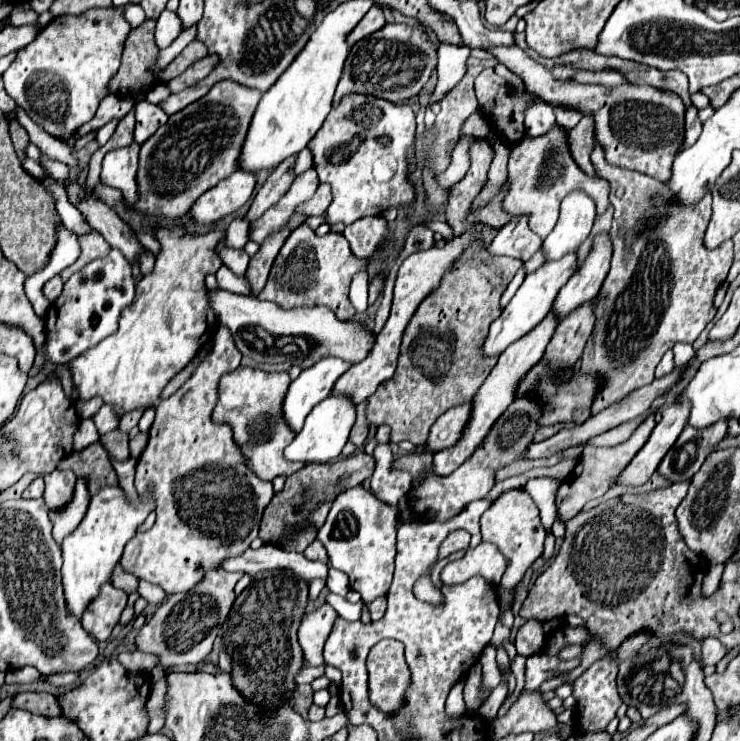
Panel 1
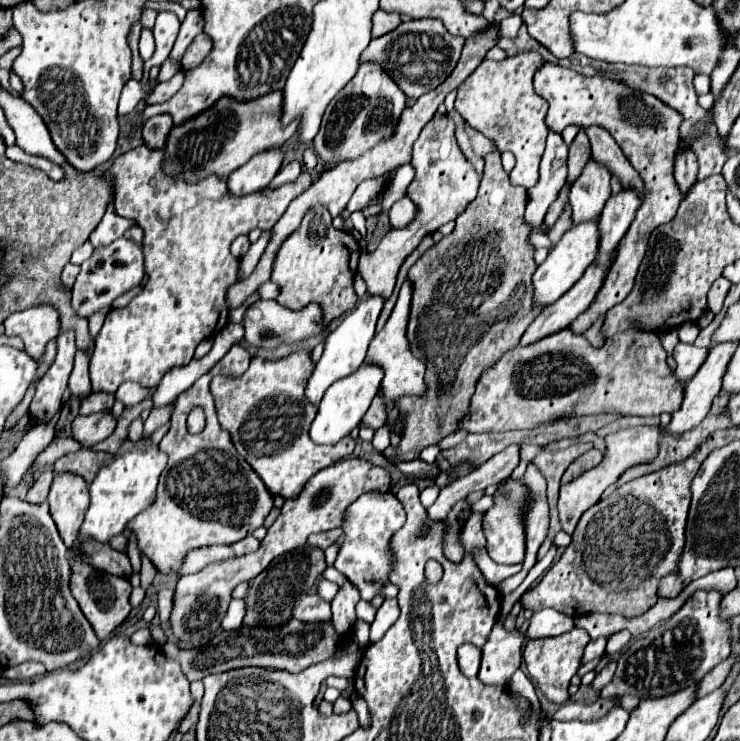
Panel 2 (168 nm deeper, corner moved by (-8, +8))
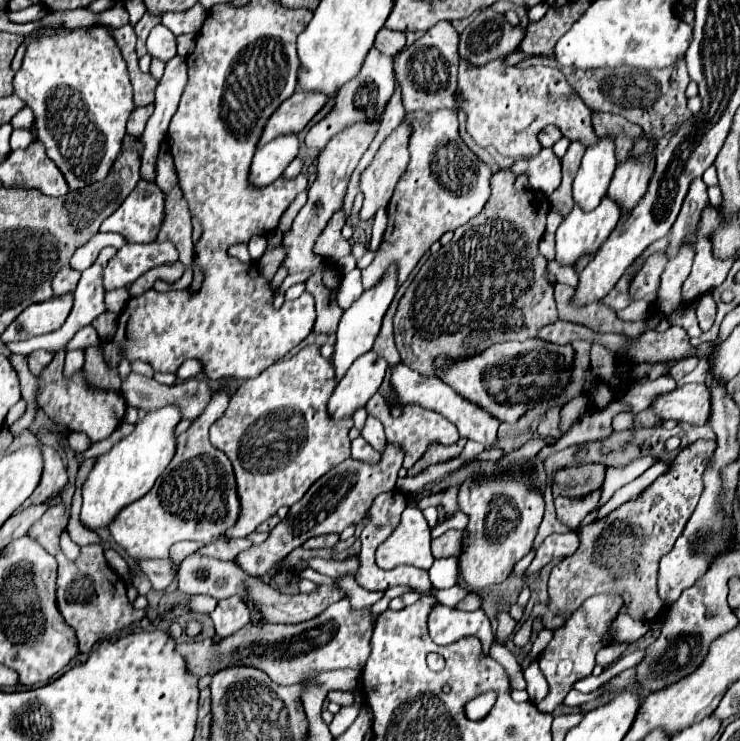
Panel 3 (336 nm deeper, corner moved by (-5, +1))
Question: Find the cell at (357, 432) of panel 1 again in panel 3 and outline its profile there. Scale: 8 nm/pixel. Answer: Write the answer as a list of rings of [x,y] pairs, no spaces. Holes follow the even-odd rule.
[[[375,393],[367,401],[367,413],[377,417],[379,421],[383,421],[387,441],[393,441],[393,445],[401,445],[405,449],[405,469],[413,467],[415,461],[419,461],[421,455],[429,449],[429,445],[435,445],[435,443],[453,445],[453,443],[457,443],[457,427],[453,423],[449,423],[443,415],[429,411],[429,409],[423,409],[419,405],[405,405],[405,407],[401,407],[401,411],[403,411],[401,417],[397,417],[397,419],[391,417],[389,407],[387,407],[381,393]]]

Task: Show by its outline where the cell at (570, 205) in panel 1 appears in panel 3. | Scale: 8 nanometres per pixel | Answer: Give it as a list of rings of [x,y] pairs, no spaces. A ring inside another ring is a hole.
[[[611,135],[599,137],[597,143],[587,147],[573,183],[573,199],[581,209],[593,211],[599,205],[601,197],[607,193],[615,167],[615,139]]]

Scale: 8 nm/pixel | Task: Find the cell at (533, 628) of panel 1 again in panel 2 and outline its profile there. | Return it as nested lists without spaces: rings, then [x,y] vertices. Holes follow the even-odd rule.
[[[574,628],[566,634],[552,636],[552,638],[536,638],[528,640],[524,646],[524,662],[530,680],[540,688],[540,692],[552,702],[552,704],[564,704],[568,700],[568,686],[570,678],[576,674],[580,666],[580,658],[584,652],[584,646],[590,642],[590,636],[582,628]]]

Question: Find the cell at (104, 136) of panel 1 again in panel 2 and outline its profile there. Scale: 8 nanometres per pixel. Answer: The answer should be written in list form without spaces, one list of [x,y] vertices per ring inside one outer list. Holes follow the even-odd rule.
[[[158,12],[156,24],[152,28],[154,38],[156,38],[156,52],[154,52],[154,56],[148,62],[144,62],[143,78],[140,81],[142,85],[148,82],[149,70],[152,66],[160,66],[170,56],[170,50],[174,46],[176,34],[178,34],[178,28],[180,28],[180,20],[178,20],[176,14],[172,14],[172,12]]]

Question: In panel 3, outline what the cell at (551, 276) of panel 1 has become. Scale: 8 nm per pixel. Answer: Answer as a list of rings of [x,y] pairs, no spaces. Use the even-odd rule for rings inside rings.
[[[605,195],[601,199],[601,205],[593,211],[583,211],[579,205],[575,205],[557,229],[557,261],[573,265],[581,255],[597,251],[605,243],[609,233],[615,229],[619,217],[621,217],[621,207],[609,195]]]

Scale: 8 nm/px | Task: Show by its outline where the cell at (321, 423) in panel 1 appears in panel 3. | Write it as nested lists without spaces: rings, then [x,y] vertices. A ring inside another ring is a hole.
[[[369,351],[361,355],[335,387],[329,399],[329,415],[333,419],[351,417],[359,407],[369,401],[371,395],[377,393],[383,383],[385,371],[387,361],[379,353]]]

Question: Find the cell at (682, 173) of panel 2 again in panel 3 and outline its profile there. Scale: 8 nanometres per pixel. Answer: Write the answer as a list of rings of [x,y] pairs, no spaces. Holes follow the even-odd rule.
[[[697,177],[697,181],[693,181],[693,185],[689,187],[689,193],[685,197],[685,205],[681,207],[681,213],[671,229],[671,241],[667,247],[667,265],[661,273],[661,285],[657,291],[657,301],[655,301],[655,315],[659,319],[667,319],[681,303],[681,285],[687,279],[689,271],[691,271],[691,263],[695,257],[695,239],[697,239],[697,229],[699,229],[699,221],[701,221],[701,211],[709,205],[709,197],[707,197],[707,185],[703,183],[701,177]]]

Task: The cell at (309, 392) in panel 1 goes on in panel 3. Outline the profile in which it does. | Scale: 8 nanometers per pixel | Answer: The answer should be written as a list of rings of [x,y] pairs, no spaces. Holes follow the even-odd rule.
[[[389,265],[389,269],[385,271],[385,275],[381,277],[381,281],[379,281],[375,287],[367,289],[367,291],[343,313],[341,323],[339,323],[339,329],[337,329],[335,353],[333,353],[333,357],[331,357],[331,363],[333,363],[335,371],[337,371],[337,379],[341,379],[341,377],[345,375],[345,371],[353,365],[353,361],[355,361],[357,357],[361,357],[363,353],[371,351],[373,341],[375,341],[375,337],[377,337],[377,333],[379,333],[379,329],[381,329],[381,321],[383,321],[383,317],[385,317],[385,313],[387,313],[387,309],[389,309],[389,305],[391,305],[391,301],[393,301],[393,297],[395,297],[395,293],[397,293],[397,287],[399,287],[399,283],[397,283],[397,267],[395,267],[395,265]]]

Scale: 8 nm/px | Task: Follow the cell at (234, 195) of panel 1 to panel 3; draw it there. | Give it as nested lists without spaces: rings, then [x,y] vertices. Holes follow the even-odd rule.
[[[279,135],[277,139],[259,147],[251,165],[251,183],[255,187],[273,183],[285,171],[285,167],[297,157],[297,153],[297,135]]]

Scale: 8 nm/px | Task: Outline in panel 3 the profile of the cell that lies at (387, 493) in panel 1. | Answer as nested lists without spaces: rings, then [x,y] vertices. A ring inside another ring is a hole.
[[[371,415],[367,417],[367,423],[361,431],[361,437],[377,451],[385,449],[385,433],[383,433],[383,425],[381,425],[381,421],[377,421],[377,417],[371,417]]]

